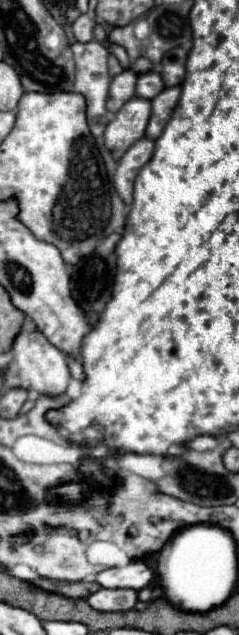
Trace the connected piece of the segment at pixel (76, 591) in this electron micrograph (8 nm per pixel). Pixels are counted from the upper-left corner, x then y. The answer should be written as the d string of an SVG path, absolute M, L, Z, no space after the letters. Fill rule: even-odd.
M74 582L74 584L60 584L56 590L68 598L86 598L90 592L96 592L100 586L96 582Z

